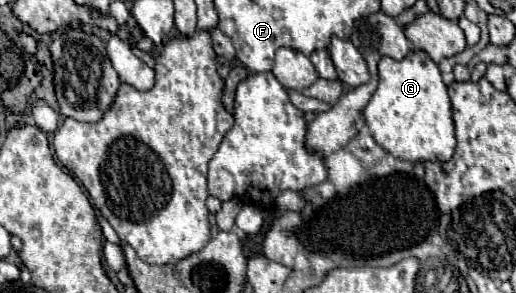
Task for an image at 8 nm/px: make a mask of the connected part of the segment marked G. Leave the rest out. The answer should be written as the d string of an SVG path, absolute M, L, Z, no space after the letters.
M409 52L403 60L393 60L389 56L381 58L379 62L379 86L375 90L375 94L371 96L367 108L363 110L365 122L375 138L375 142L385 148L389 154L393 154L395 158L407 160L407 162L445 162L451 160L455 146L457 146L457 138L455 138L455 124L453 124L453 116L451 116L451 100L447 94L447 86L441 80L441 72L437 68L437 64L433 60L429 60L429 56L425 56L425 52Z

